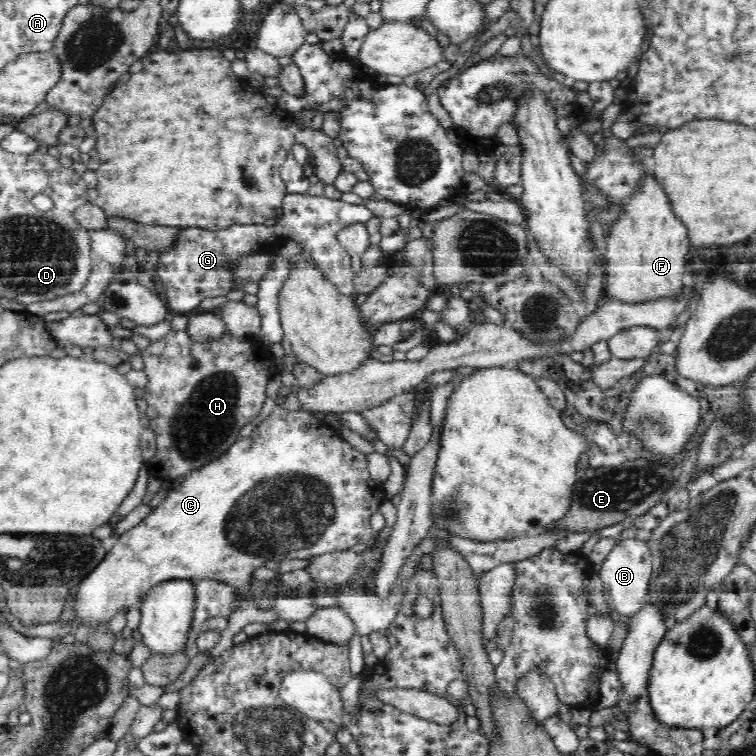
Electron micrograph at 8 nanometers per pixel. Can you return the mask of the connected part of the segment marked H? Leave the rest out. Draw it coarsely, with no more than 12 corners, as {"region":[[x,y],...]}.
{"region":[[180,329],[140,354],[147,465],[203,468],[260,414],[269,344]]}

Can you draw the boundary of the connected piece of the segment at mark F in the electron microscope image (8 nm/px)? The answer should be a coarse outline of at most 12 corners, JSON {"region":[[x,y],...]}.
{"region":[[646,173],[606,230],[610,299],[682,290],[686,226]]}

